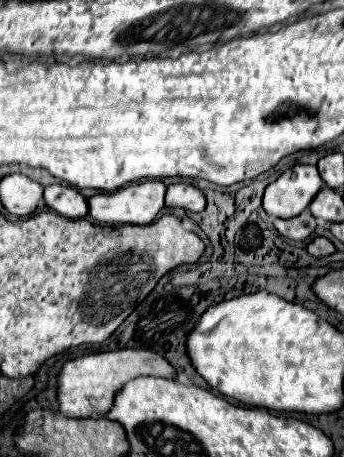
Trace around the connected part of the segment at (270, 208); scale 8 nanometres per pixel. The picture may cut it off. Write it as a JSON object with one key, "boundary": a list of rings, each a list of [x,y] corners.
{"boundary":[[[296,164],[286,170],[278,180],[266,186],[262,206],[270,216],[298,216],[322,186],[324,182],[316,166]]]}

